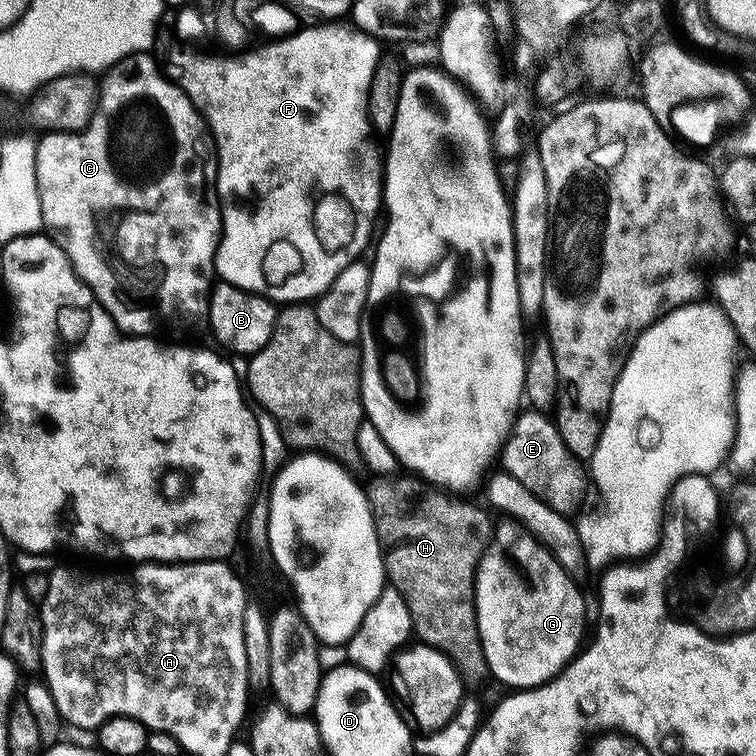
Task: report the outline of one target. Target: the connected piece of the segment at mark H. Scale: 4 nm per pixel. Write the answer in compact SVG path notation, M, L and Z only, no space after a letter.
M415 474L393 475L373 475L369 484L366 484L368 494L368 505L372 507L372 517L374 518L374 526L376 533L380 539L380 547L384 554L384 570L386 580L391 587L398 590L398 594L402 594L402 598L406 598L406 606L410 606L410 614L412 615L412 631L415 639L422 644L429 644L432 648L437 648L447 660L456 668L465 685L480 684L485 679L489 679L490 673L488 663L486 662L486 654L482 650L482 642L478 634L478 618L476 617L476 571L483 560L488 545L494 539L494 523L476 504L471 504L468 500L459 500L459 495L453 494L451 491L445 490L443 487L429 484L427 480L421 479Z

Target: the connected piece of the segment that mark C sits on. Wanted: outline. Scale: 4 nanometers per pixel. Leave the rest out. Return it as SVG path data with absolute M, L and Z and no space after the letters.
M135 52L133 56L122 58L113 68L107 69L106 75L103 77L105 80L102 80L102 91L96 103L96 113L92 116L92 121L89 122L81 132L49 131L47 133L48 137L44 140L44 144L42 140L42 151L36 158L36 181L38 182L38 194L40 195L42 218L44 219L43 227L47 229L52 239L56 241L56 245L67 254L73 270L80 275L80 279L83 280L84 285L96 295L97 302L108 311L112 321L115 323L120 320L120 323L118 323L116 327L118 328L124 324L124 327L120 331L137 338L148 338L153 334L160 334L156 332L196 332L200 327L205 327L205 325L208 324L208 298L212 295L212 289L214 287L214 277L216 276L216 247L220 245L220 230L222 227L220 223L220 195L216 193L215 171L210 170L210 159L212 154L209 147L207 150L206 142L202 136L202 134L204 135L203 123L201 121L198 121L199 123L188 122L186 124L182 122L168 122L168 90L171 90L172 86L168 77L164 75L161 65L157 63L157 61L155 64L150 57L151 55L149 55L148 52Z

